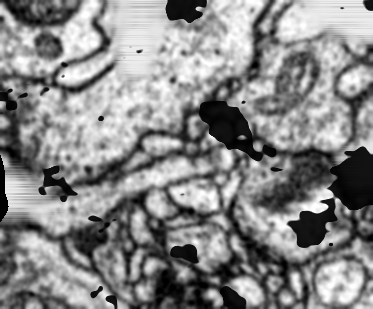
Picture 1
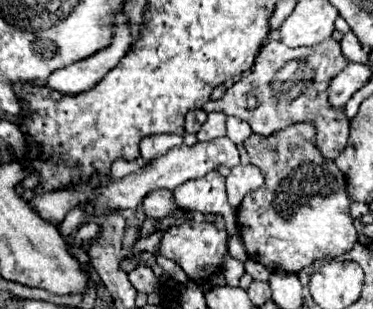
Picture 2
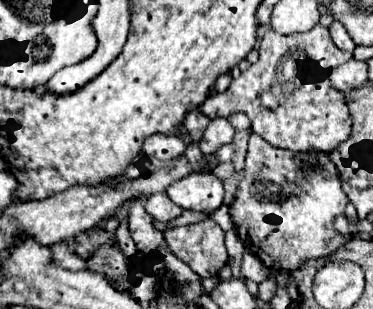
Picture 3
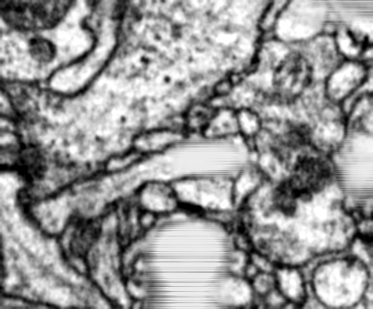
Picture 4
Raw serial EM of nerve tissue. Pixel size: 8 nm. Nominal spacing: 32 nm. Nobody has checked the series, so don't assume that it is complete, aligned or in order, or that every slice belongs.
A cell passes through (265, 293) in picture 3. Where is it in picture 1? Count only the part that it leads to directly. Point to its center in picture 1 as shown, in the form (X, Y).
(274, 283)

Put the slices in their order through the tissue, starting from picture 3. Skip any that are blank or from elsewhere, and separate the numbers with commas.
3, 1, 4, 2

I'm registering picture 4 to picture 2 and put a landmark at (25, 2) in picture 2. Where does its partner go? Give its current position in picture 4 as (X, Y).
(26, 2)

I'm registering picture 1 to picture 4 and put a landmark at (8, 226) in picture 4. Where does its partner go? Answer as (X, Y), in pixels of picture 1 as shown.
(10, 226)

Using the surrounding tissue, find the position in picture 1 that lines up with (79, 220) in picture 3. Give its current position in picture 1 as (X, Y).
(82, 219)

